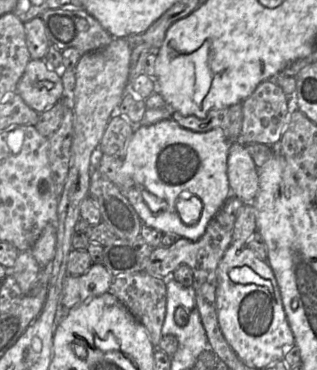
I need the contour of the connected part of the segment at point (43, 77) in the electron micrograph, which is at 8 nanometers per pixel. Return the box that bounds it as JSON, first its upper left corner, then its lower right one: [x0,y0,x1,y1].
[16,59,64,114]

